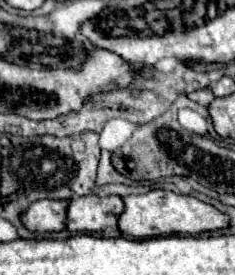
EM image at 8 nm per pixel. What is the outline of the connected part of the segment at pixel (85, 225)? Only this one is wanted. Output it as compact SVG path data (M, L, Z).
M82 195L68 201L66 229L68 231L102 231L104 227L116 227L116 219L122 213L124 205L118 195L98 197Z

